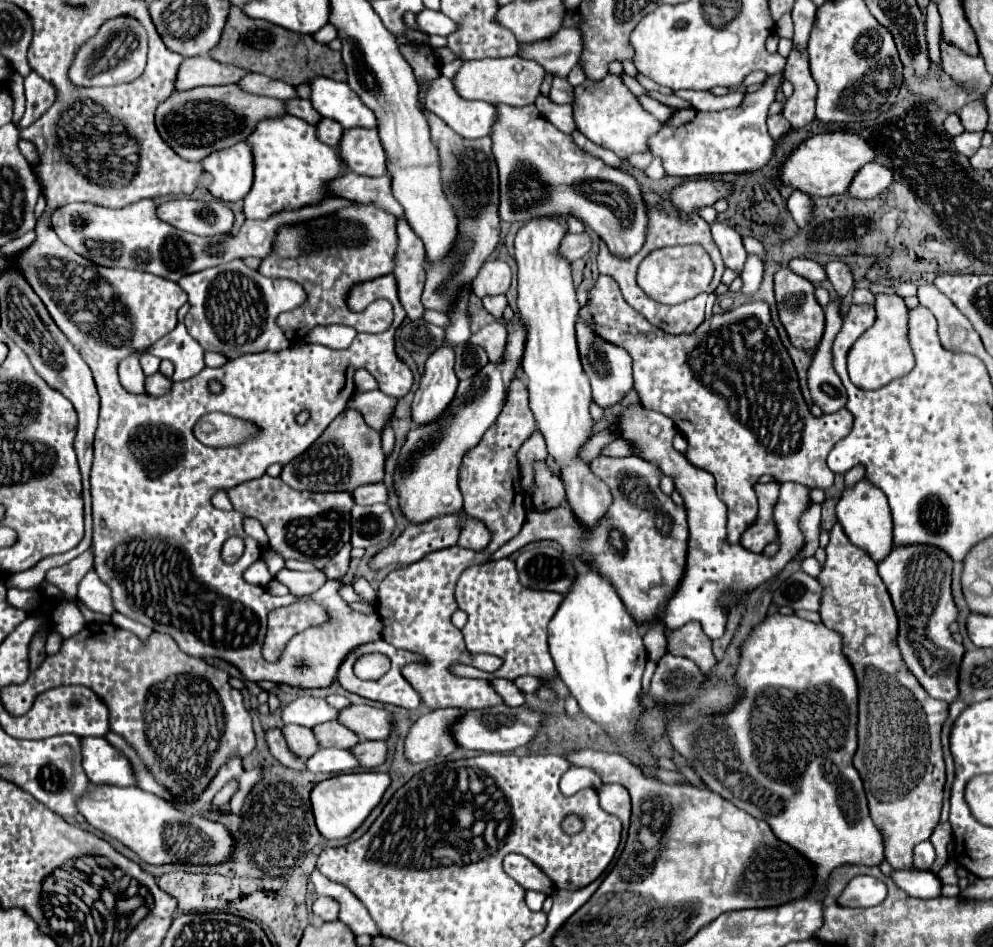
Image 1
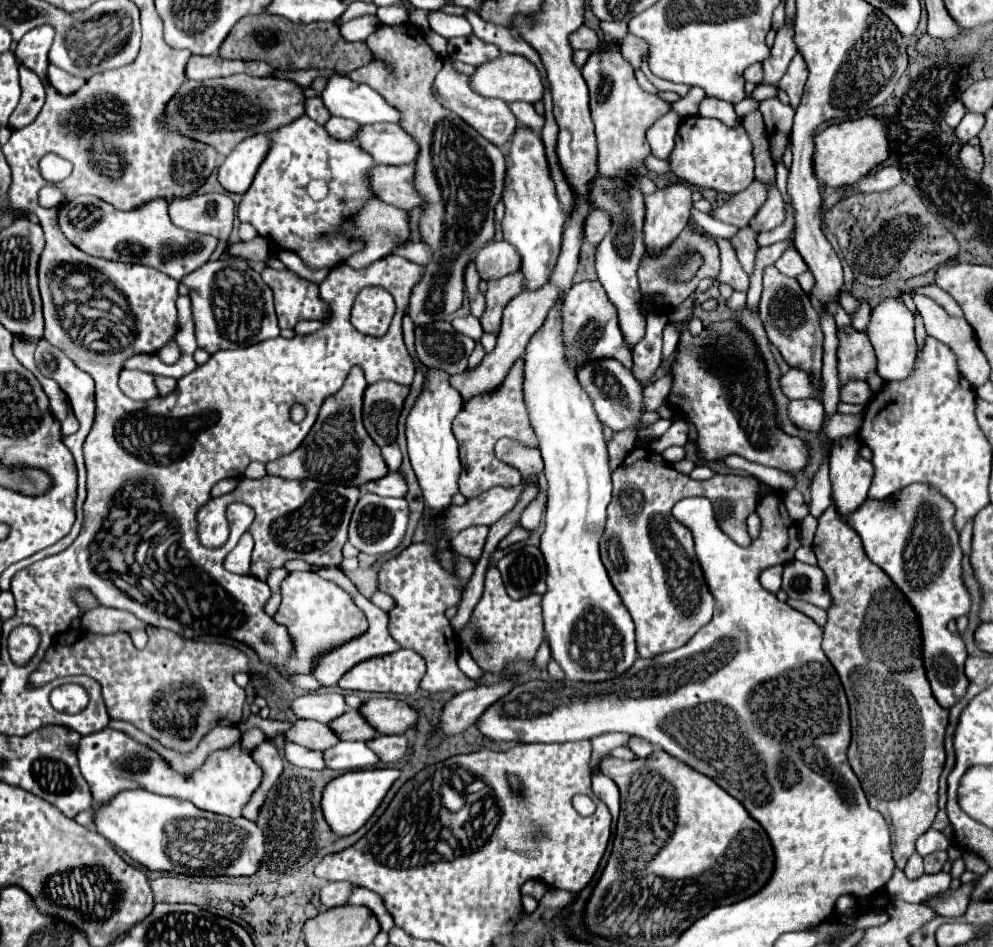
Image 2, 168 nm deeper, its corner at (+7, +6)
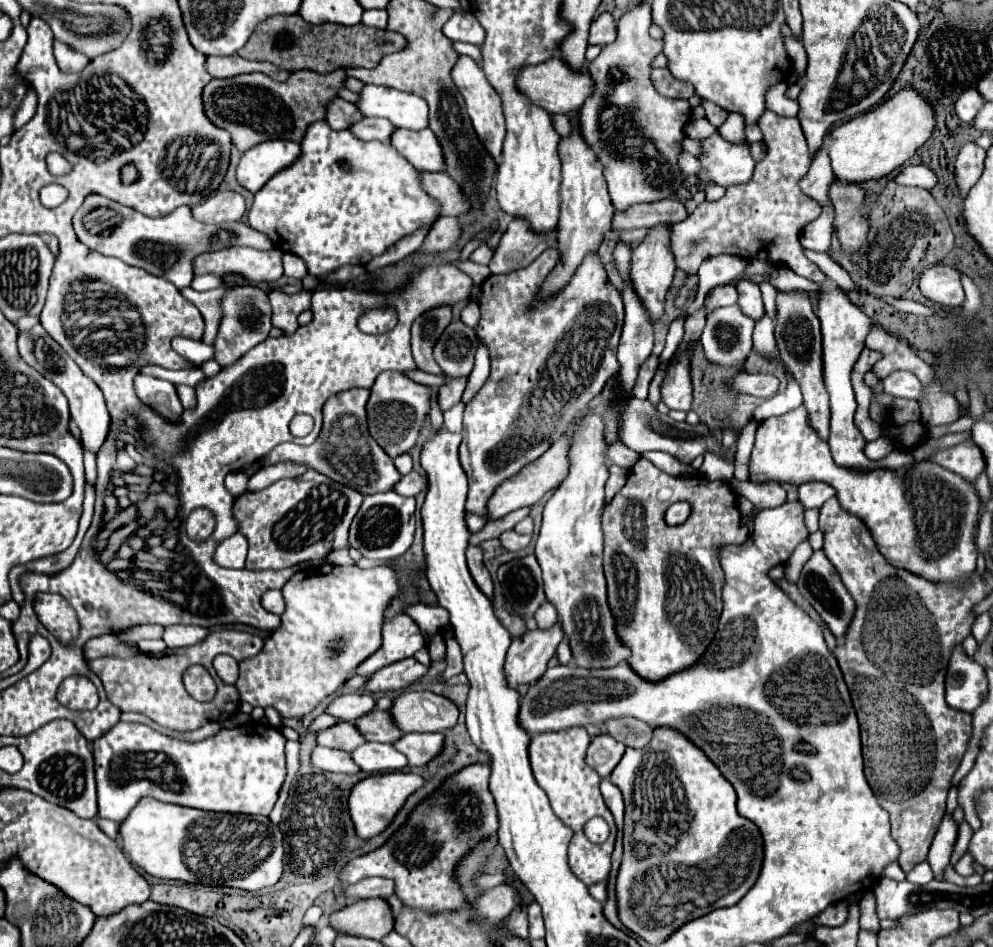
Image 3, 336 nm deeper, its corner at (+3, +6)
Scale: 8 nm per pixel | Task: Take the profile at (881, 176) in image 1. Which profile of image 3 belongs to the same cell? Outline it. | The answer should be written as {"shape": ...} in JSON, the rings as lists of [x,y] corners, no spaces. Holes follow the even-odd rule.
{"shape":[[[907,164],[903,166],[903,170],[895,176],[897,184],[903,186],[917,186],[917,188],[925,188],[931,190],[937,184],[937,176],[935,172],[925,166],[925,164]]]}

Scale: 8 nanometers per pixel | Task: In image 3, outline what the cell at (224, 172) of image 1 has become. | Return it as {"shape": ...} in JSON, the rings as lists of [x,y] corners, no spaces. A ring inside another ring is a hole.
{"shape":[[[267,140],[243,152],[237,166],[237,180],[249,192],[259,192],[273,174],[285,170],[299,158],[299,144],[291,140]]]}

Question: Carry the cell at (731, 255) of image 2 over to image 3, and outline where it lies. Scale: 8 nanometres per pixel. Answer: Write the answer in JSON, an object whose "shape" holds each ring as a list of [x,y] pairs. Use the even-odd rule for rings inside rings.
{"shape":[[[743,280],[737,284],[737,292],[739,292],[739,308],[749,316],[753,318],[755,322],[765,314],[765,306],[763,306],[763,300],[761,300],[761,290],[757,284],[749,282],[749,280]]]}

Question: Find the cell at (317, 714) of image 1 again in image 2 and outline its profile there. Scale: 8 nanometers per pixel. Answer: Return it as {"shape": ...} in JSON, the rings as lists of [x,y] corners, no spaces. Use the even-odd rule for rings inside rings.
{"shape":[[[309,692],[291,702],[291,710],[299,718],[311,718],[317,722],[331,722],[329,716],[341,716],[345,712],[345,700],[341,694],[317,694]]]}

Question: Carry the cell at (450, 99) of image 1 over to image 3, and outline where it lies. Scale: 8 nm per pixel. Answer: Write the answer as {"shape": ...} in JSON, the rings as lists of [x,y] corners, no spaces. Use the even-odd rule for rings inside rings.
{"shape":[[[469,56],[459,58],[451,76],[453,76],[453,82],[457,84],[457,88],[461,90],[463,98],[465,98],[467,114],[471,118],[475,134],[483,142],[485,150],[489,150],[489,154],[493,154],[495,160],[501,160],[501,146],[503,146],[503,138],[505,138],[505,116],[501,112],[501,98],[497,96],[497,92],[493,90],[493,86],[485,78],[483,68],[477,62],[473,62]]]}

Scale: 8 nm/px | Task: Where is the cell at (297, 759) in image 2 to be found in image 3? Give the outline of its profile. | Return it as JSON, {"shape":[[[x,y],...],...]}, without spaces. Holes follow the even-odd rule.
{"shape":[[[317,746],[313,750],[311,756],[313,764],[321,770],[327,772],[341,772],[341,774],[357,774],[361,768],[353,762],[351,754],[343,752],[343,750],[333,750],[333,748],[325,748],[325,746]]]}

